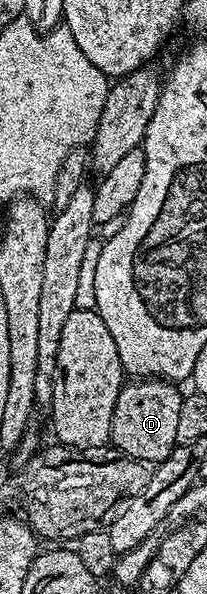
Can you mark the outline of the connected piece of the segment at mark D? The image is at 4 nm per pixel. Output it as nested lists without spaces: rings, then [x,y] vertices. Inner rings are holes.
[[[138,377],[123,386],[120,397],[116,397],[116,409],[112,413],[110,426],[110,443],[123,455],[131,455],[133,459],[141,459],[144,463],[157,465],[163,463],[172,453],[176,445],[176,425],[180,421],[183,392],[178,392],[169,379],[157,377]]]

